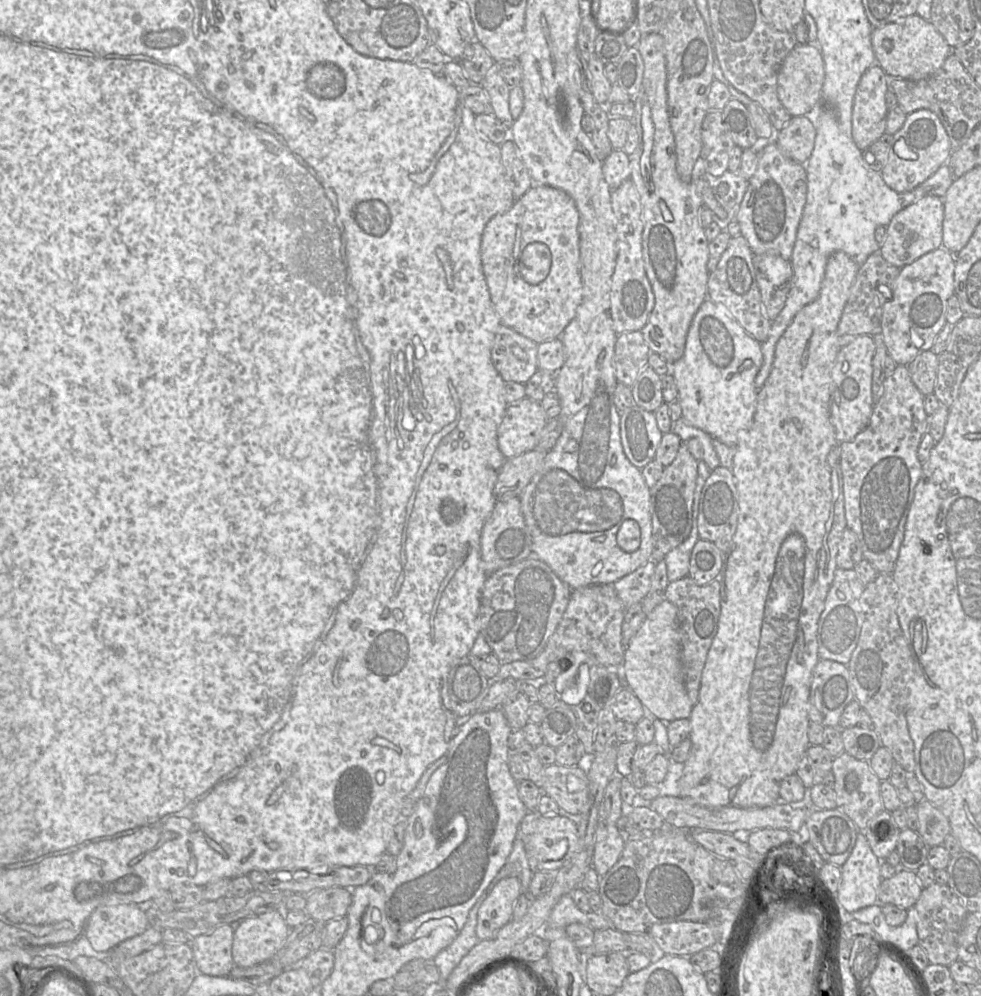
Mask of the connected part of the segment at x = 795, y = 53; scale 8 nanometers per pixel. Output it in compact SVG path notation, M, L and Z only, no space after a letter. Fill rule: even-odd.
M797 44L781 64L777 79L778 98L792 117L809 114L818 108L824 79L824 60L818 46Z

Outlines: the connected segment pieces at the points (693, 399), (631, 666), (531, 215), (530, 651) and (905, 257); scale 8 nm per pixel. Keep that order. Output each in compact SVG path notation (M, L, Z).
M706 299L690 325L683 356L671 366L682 408L682 418L691 426L701 429L714 440L730 447L738 445L741 435L752 425L757 408L755 378L763 364L761 343L749 335L722 305Z
M663 600L647 617L625 648L622 664L625 683L656 718L665 723L689 719L693 704L688 697L681 663L681 641L676 606Z
M534 184L509 210L490 219L483 230L482 268L500 322L537 344L560 336L583 300L579 220L567 193Z
M527 558L488 575L480 598L478 629L502 664L535 658L556 630L572 589L537 558Z
M924 196L902 209L890 221L887 238L881 247L882 257L891 265L902 268L939 249L943 245L944 203L936 196Z

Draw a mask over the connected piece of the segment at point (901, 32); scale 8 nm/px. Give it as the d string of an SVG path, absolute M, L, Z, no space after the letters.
M916 14L873 28L871 44L876 63L889 77L915 81L924 79L940 69L953 50L929 20Z

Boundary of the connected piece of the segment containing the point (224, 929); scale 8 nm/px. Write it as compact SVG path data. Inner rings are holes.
M222 925L190 939L198 973L228 976L235 967L232 957L234 928Z

